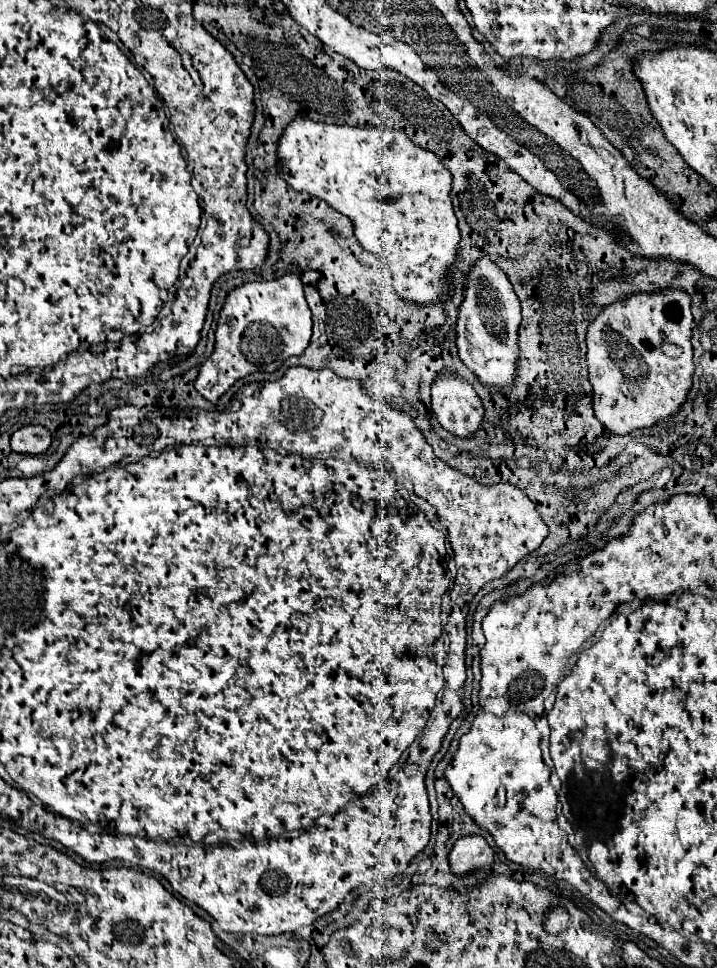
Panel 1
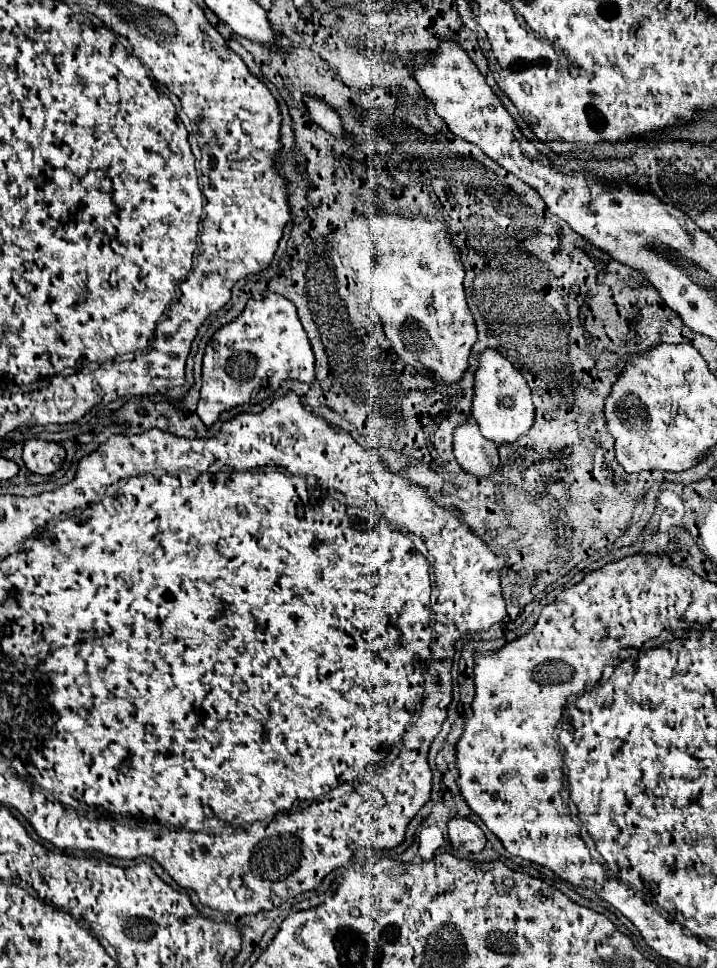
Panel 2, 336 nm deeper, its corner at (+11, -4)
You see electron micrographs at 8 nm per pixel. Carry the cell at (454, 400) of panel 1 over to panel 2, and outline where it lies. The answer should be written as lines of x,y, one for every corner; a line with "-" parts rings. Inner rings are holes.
472,419
456,427
454,455
460,467
474,477
490,477
500,465
498,449
492,447
490,441
484,441
480,429
476,429
476,423

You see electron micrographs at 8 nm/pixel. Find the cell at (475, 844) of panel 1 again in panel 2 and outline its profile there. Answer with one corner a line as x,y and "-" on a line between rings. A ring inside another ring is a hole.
450,819
448,821
448,835
450,843
456,853
460,855
470,855
470,853
480,853
486,845
484,831
472,823
470,819

